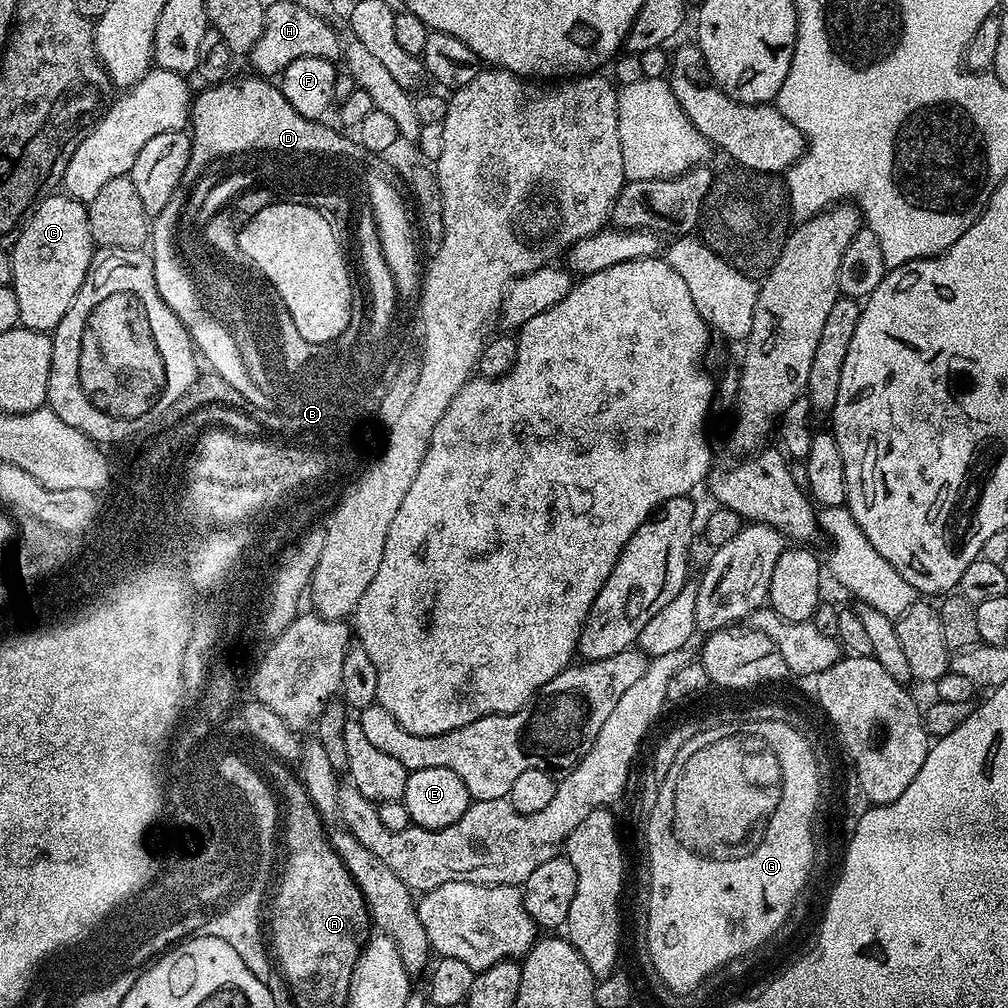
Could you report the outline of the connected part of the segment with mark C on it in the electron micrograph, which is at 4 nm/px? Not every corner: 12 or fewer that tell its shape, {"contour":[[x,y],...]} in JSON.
{"contour":[[53,194],[10,248],[23,327],[55,332],[94,263],[88,209]]}

